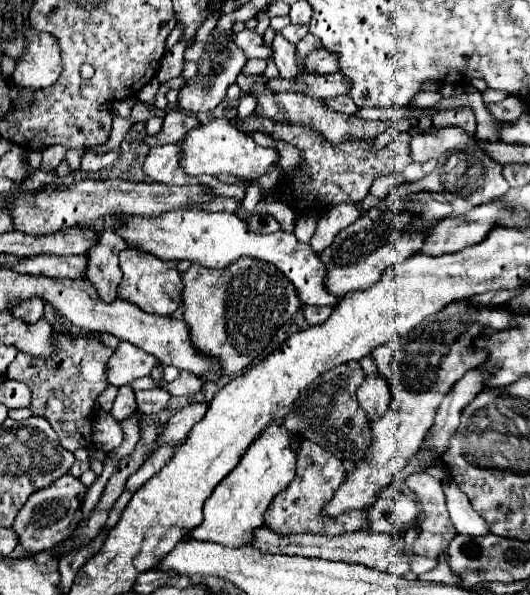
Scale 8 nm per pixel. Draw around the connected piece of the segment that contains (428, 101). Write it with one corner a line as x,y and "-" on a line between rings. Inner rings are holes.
418,93
414,97
414,103
422,109
428,109
428,107
436,107
438,103
442,101
442,95
440,93

